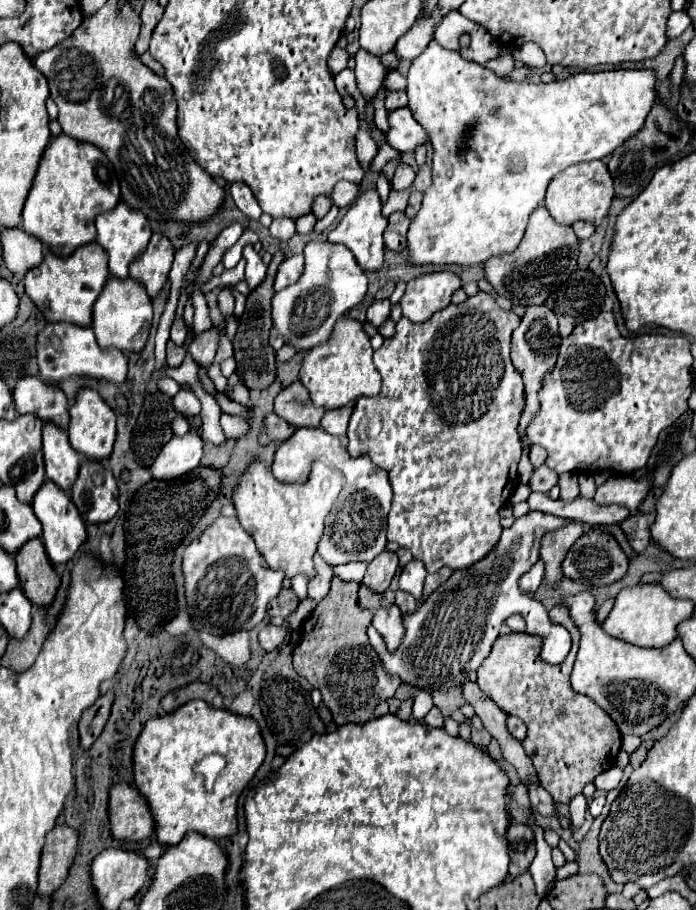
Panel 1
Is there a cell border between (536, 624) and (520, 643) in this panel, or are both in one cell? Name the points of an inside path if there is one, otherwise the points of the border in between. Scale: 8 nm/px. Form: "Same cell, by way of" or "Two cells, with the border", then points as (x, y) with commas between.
Two cells, with the border (524, 633), (542, 639), (539, 658), (543, 662), (547, 662), (547, 664), (554, 665)

